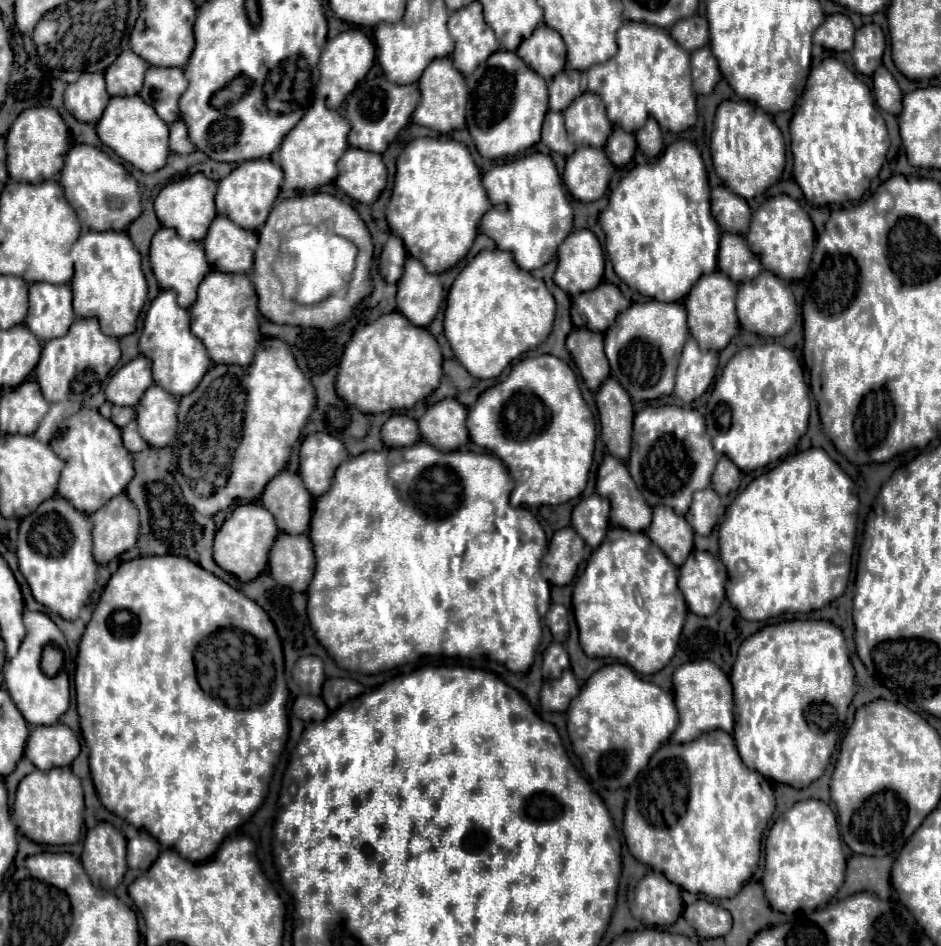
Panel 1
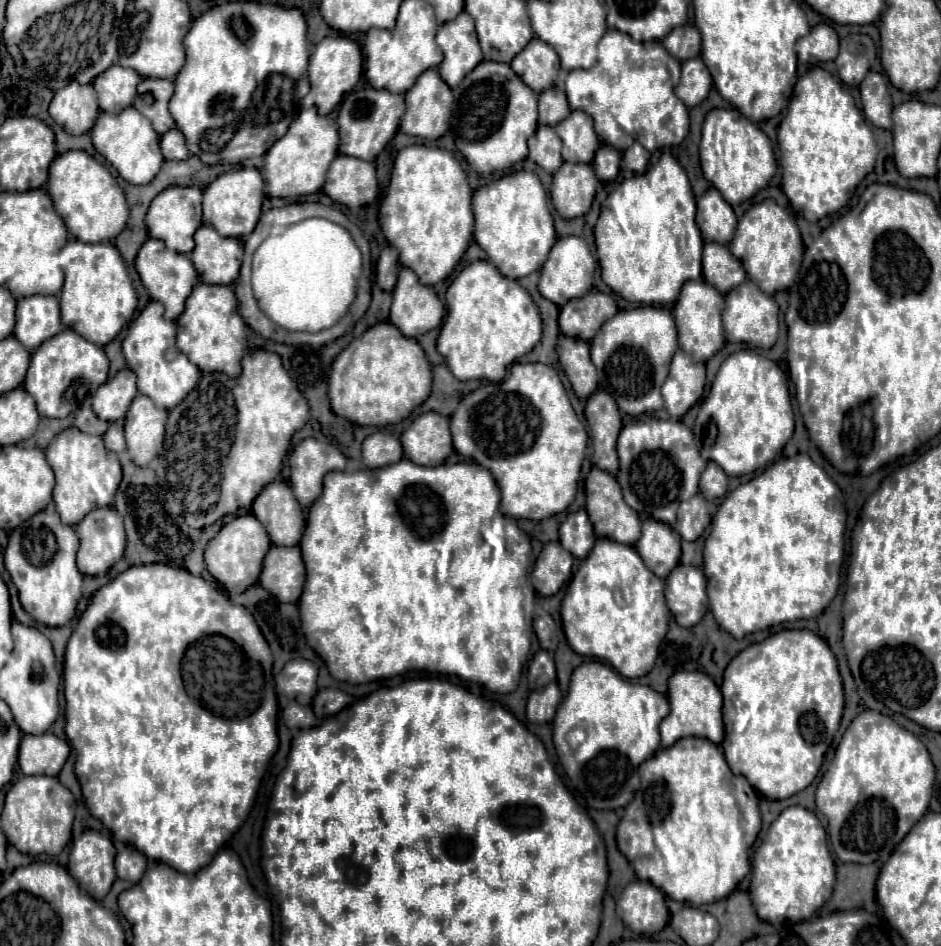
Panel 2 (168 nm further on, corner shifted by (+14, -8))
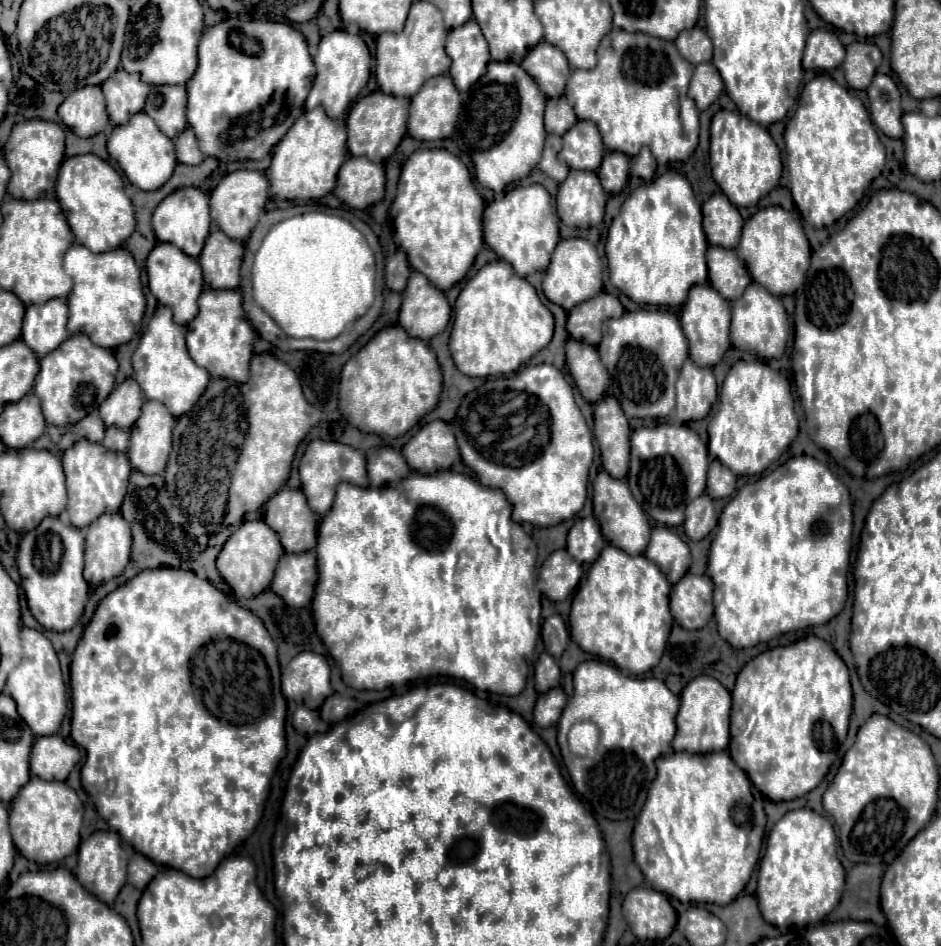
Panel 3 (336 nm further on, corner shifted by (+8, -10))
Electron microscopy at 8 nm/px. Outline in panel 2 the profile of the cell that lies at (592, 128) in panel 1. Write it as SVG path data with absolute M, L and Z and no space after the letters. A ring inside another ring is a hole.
M582 110L570 112L570 116L562 120L558 126L554 126L554 130L562 140L562 158L566 162L572 162L572 164L592 162L594 152L600 146L600 140L586 112Z

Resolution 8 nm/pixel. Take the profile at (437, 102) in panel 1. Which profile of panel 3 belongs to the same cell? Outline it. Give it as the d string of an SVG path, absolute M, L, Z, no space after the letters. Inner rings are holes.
M446 74L434 76L428 82L424 82L424 86L420 88L420 92L416 96L412 96L407 134L416 140L426 140L426 142L450 138L454 132L454 126L456 126L458 112L460 112L460 94L458 94L452 78L448 78Z

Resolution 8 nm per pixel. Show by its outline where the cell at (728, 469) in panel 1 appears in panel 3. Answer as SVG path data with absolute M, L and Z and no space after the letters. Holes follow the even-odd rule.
M718 460L708 468L708 496L710 498L728 498L736 488L736 476Z

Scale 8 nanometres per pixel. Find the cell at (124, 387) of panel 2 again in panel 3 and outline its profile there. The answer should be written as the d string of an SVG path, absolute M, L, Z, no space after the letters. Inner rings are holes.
M126 378L100 404L100 418L106 426L118 426L130 430L132 422L136 422L136 418L140 416L142 404L144 404L144 396L138 382L134 378Z

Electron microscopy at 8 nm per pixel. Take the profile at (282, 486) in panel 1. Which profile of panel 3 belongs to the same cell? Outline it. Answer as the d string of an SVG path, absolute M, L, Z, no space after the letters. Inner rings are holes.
M282 488L266 502L266 524L280 536L286 552L304 552L316 546L314 512L310 510L302 490Z

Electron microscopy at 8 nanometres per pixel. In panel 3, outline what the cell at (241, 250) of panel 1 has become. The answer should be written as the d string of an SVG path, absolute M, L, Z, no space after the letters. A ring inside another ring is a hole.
M220 230L210 232L198 258L204 272L204 282L210 288L238 288L242 254L242 242L232 242Z

